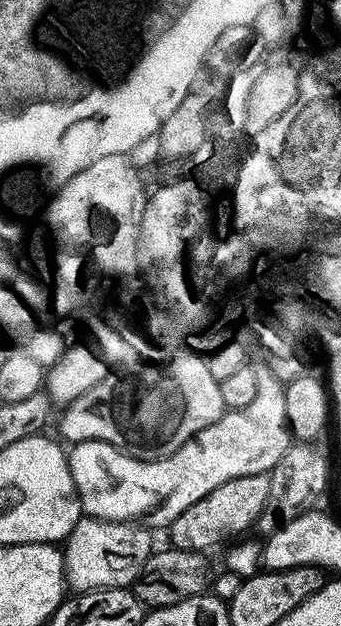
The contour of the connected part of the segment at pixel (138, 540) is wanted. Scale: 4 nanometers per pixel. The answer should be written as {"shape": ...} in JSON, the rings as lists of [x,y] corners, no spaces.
{"shape":[[[80,515],[61,548],[67,588],[75,594],[96,592],[99,588],[131,588],[152,554],[150,531],[150,527],[139,522]]]}

